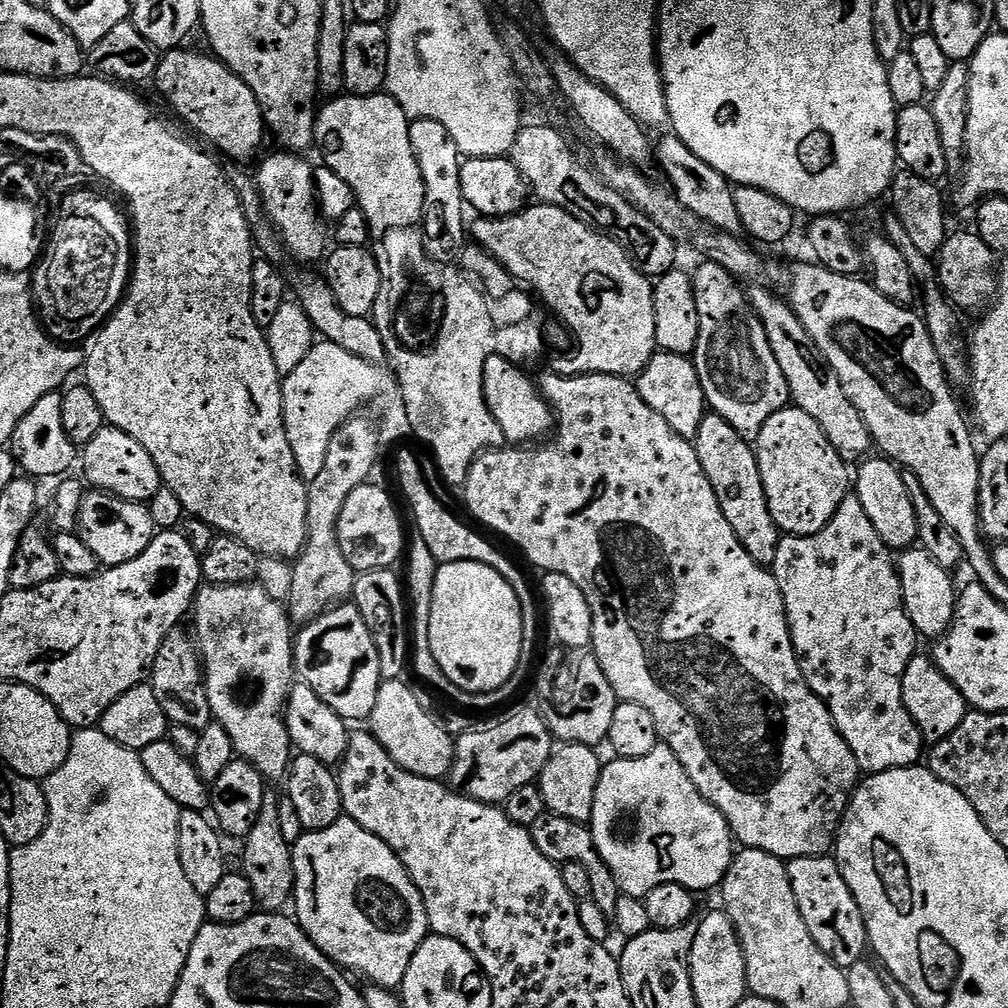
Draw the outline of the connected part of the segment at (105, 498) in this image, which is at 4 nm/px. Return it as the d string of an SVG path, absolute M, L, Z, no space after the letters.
M99 490L89 491L82 501L78 534L82 542L86 542L90 550L94 550L101 565L115 566L138 558L138 554L142 554L146 546L150 546L157 531L156 523L150 518L144 504L135 504L133 500L123 500Z

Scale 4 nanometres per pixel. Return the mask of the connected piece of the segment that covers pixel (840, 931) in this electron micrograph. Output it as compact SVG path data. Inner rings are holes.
M831 855L794 858L787 861L790 882L794 886L794 898L810 930L810 938L823 950L839 968L850 969L865 959L864 951L869 951L868 927L860 912L858 902L846 886L840 873L840 865Z

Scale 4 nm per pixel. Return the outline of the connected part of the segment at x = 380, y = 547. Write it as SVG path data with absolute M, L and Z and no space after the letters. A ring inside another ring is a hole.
M376 482L358 486L358 490L346 498L346 506L342 506L342 514L338 518L338 542L342 546L342 554L346 554L346 562L350 562L357 574L392 568L399 560L401 563L406 552L404 524L391 494L379 488Z

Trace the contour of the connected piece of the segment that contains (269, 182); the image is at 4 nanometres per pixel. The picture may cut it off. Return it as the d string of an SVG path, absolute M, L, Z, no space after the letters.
M276 150L273 156L259 161L260 173L254 180L264 201L267 219L282 237L285 249L300 260L316 260L324 252L324 232L320 229L322 213L316 194L316 172L304 159L300 154Z

